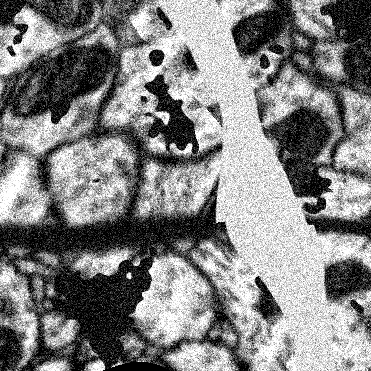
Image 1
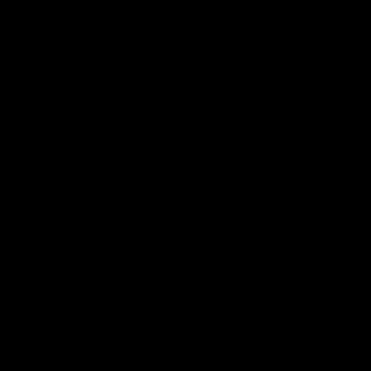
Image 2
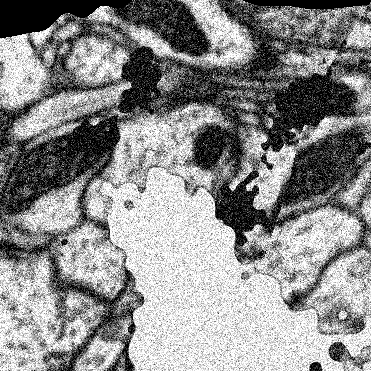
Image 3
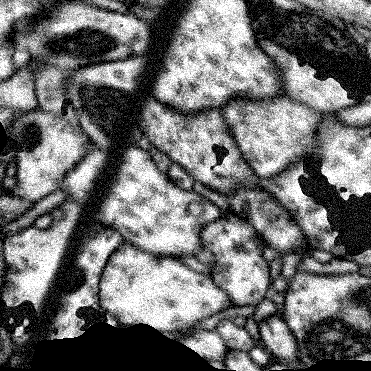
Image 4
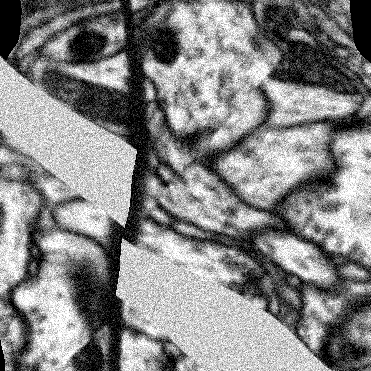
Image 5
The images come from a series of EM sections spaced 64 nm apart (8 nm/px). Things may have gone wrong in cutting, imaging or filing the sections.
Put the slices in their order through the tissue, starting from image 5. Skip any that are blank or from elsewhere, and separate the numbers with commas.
5, 3, 4, 1

